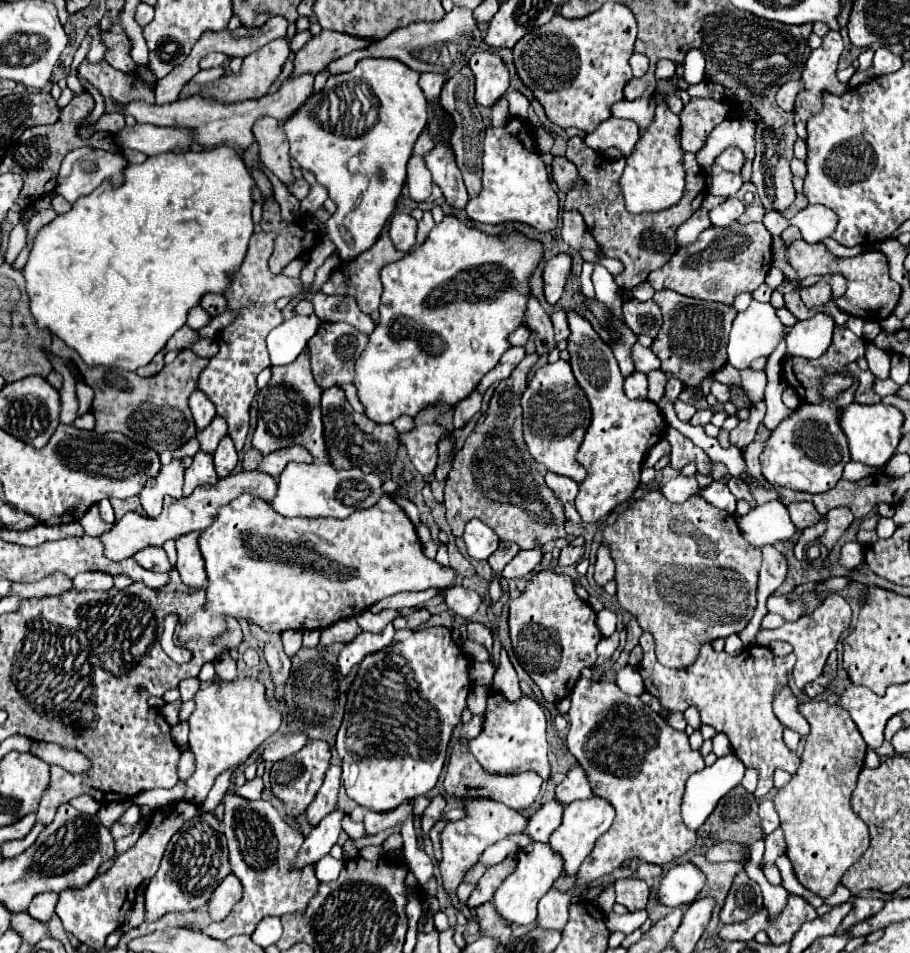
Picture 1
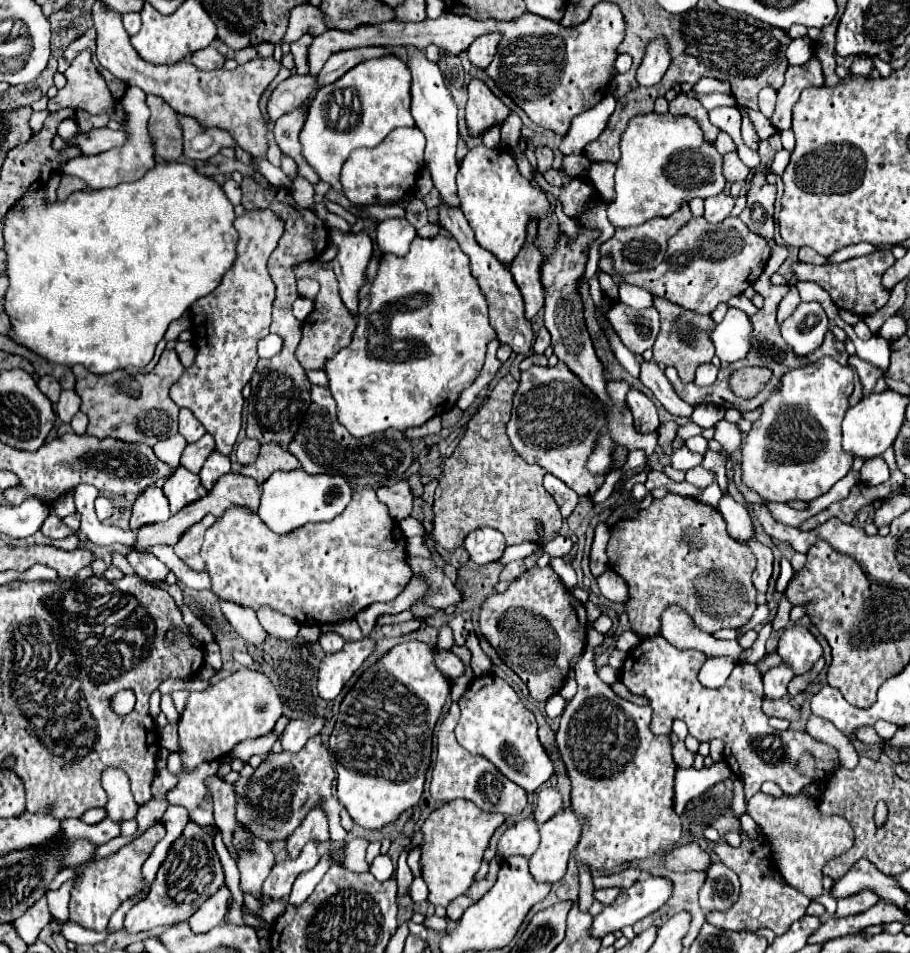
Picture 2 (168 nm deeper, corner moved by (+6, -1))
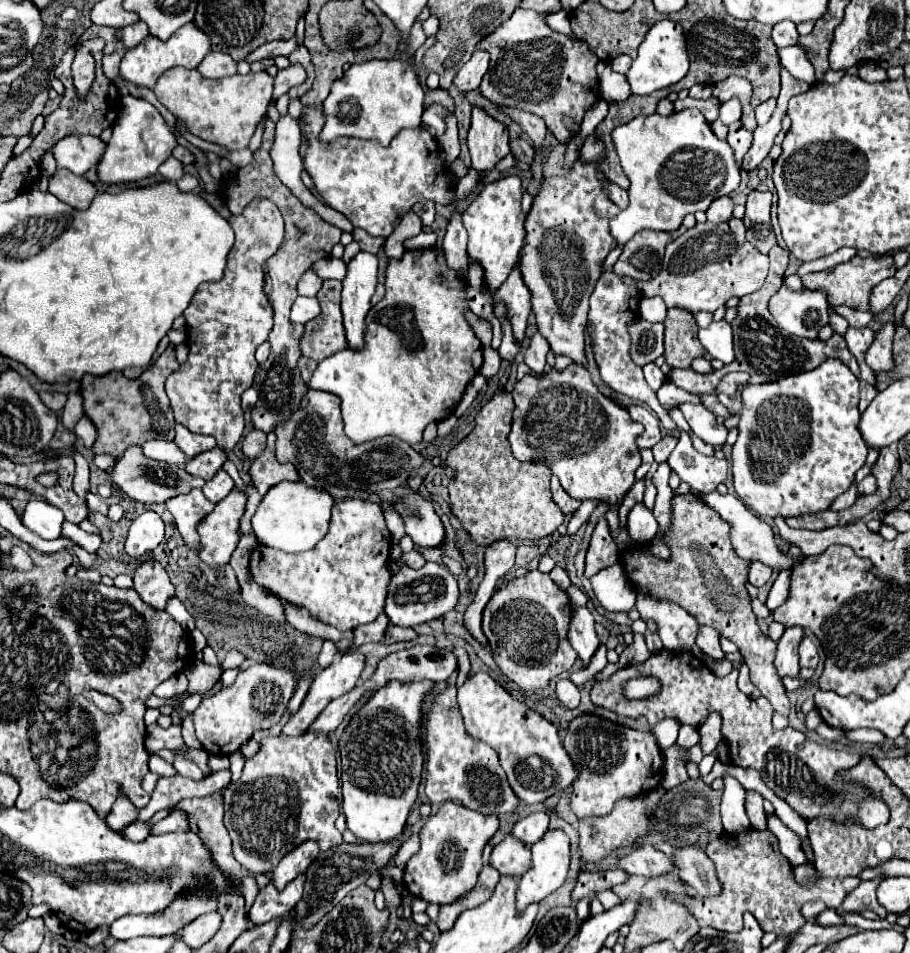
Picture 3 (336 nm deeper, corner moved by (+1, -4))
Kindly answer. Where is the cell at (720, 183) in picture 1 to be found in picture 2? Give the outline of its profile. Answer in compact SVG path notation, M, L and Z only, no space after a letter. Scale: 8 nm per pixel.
M728 153L724 157L724 179L728 183L736 183L736 181L744 181L748 177L750 169L740 161L738 153Z

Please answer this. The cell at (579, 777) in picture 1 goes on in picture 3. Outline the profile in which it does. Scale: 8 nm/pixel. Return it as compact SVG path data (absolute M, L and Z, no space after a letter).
M533 812L527 818L515 822L515 826L511 828L511 836L521 840L525 846L533 846L537 840L543 838L543 834L547 832L549 826L549 814L545 812Z

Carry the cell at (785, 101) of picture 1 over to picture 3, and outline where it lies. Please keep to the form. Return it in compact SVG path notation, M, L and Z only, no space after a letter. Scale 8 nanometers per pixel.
M767 100L767 102L763 102L763 104L759 104L757 108L755 108L755 118L757 118L757 124L765 124L769 118L771 118L771 114L773 114L773 110L775 110L775 104L777 104L777 100Z

